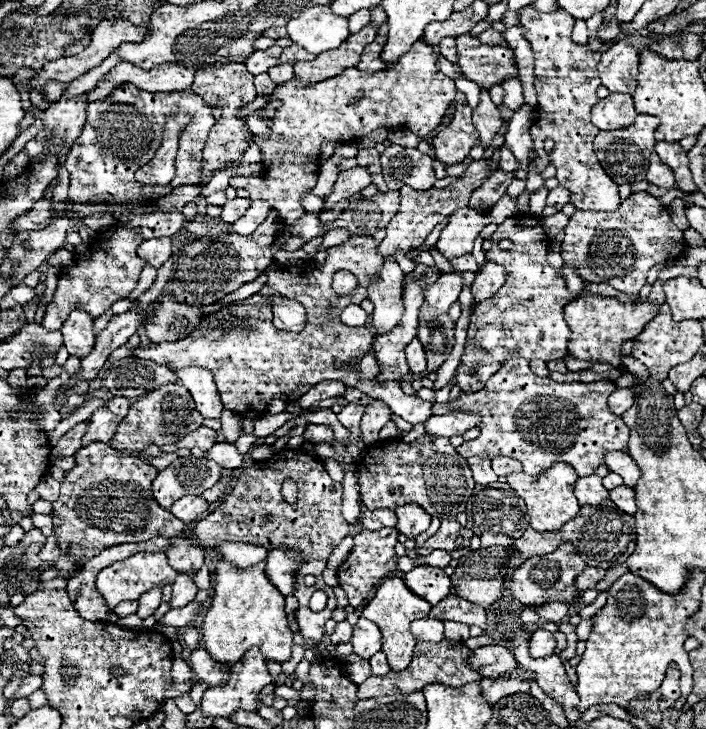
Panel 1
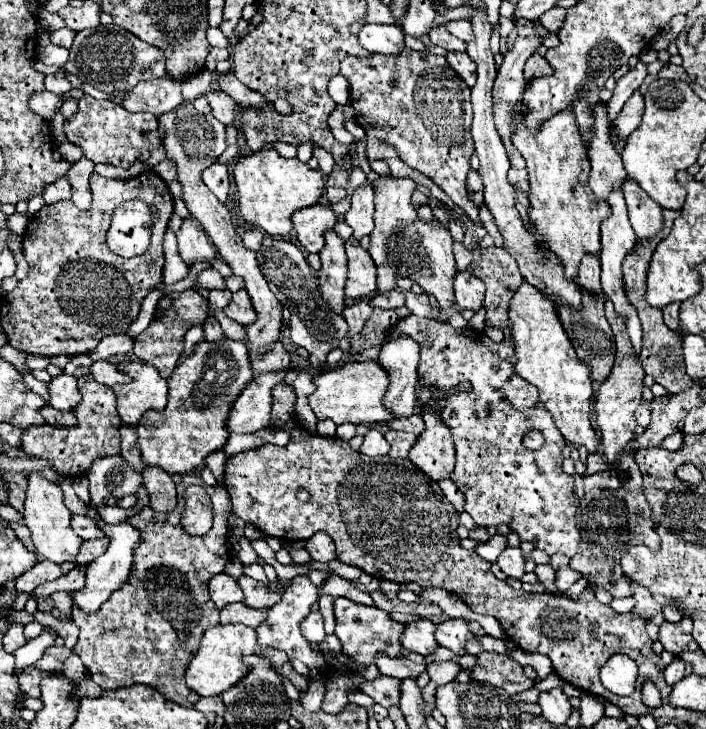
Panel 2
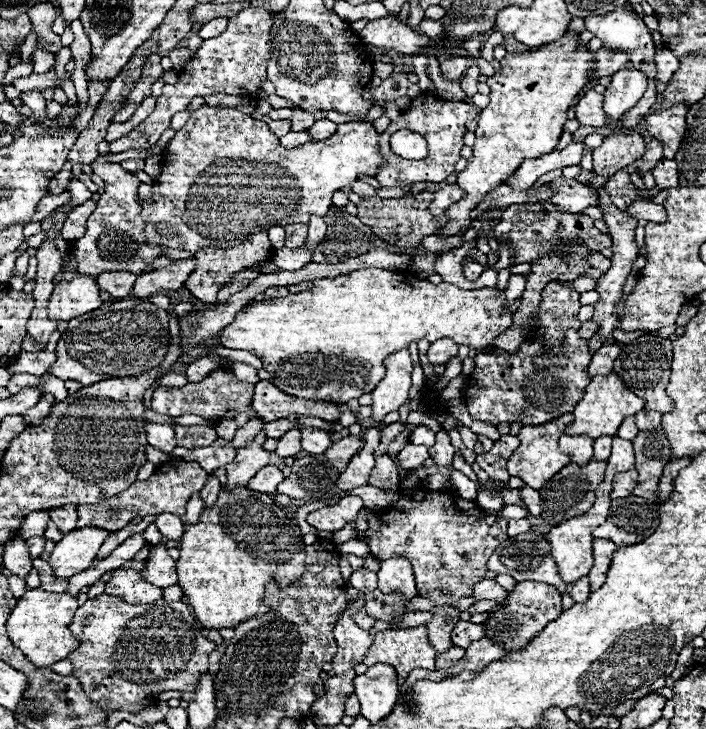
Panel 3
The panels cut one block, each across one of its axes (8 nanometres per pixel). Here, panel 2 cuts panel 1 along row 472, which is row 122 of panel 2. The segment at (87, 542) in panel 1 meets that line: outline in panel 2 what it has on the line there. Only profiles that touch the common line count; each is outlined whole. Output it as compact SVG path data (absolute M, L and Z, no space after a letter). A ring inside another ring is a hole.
M84 96L78 102L78 112L66 120L64 132L72 144L84 150L84 158L94 164L112 164L118 168L130 168L140 160L142 152L152 152L162 144L156 116L146 112L128 112L110 100L94 100L92 96Z

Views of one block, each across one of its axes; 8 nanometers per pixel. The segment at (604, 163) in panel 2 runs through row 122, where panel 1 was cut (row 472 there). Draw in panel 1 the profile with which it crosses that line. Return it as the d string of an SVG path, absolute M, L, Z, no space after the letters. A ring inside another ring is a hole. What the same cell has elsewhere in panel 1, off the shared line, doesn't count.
M600 466L594 474L590 476L580 476L574 484L574 494L580 502L580 506L586 504L600 504L604 498L608 498L608 490L602 486L602 478L600 476L604 472L604 466Z

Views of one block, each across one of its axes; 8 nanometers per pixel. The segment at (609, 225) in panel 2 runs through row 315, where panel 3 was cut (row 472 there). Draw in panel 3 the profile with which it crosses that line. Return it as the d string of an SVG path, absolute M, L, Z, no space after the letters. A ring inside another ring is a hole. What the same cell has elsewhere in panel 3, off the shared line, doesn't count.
M628 470L628 472L618 472L614 476L612 482L612 492L610 498L626 498L632 494L632 490L636 488L636 480L638 480L638 472L636 470Z

